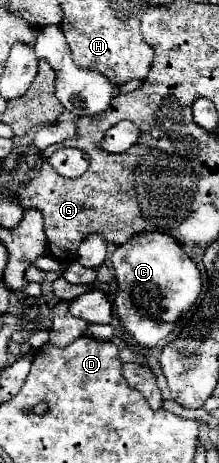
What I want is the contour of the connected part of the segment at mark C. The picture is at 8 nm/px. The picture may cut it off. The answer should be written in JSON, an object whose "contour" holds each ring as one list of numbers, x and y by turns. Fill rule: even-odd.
{"contour":[[140,232,132,236,114,250,110,262,118,282,116,314,126,332,146,348,162,342,174,330,174,322,190,310,202,290,198,266,172,236,162,232]]}

